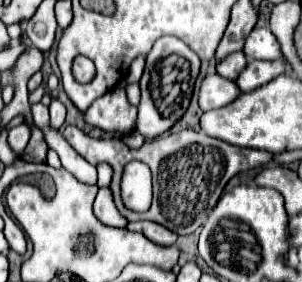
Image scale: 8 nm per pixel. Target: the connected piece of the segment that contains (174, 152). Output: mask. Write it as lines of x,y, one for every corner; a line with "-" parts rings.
68,125
64,129
64,139
74,147
78,155
82,155
88,163
96,165
100,161
106,161
114,167
114,177
110,183
112,193
120,193
120,177
124,171
124,165
130,161
142,161
150,167
152,179
154,179
154,199
152,207
144,213
136,213
128,209
126,219
128,221
140,221
148,219
154,223
160,223
168,227
170,231
178,235
190,235
194,233
210,215
214,205
218,203
218,197
222,195
222,189
226,183
240,171
264,165
272,159
272,153
268,151
256,151
256,149
244,149
234,147
226,141
214,139
202,131
186,129
180,133
166,133
164,137
146,141
140,149
130,149
120,139
92,139
84,131
80,131
74,125

